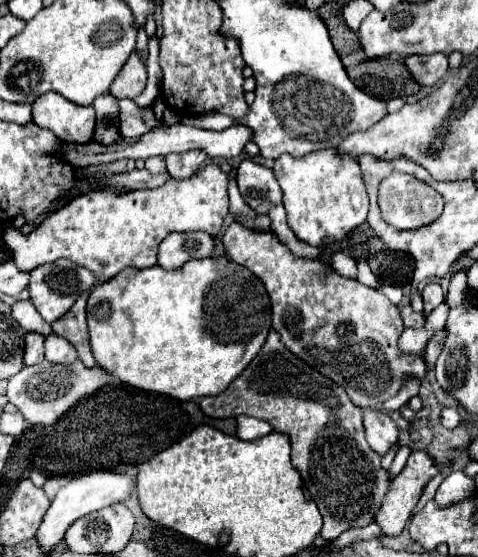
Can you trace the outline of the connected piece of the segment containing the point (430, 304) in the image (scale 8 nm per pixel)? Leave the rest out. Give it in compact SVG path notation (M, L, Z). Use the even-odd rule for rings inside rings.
M428 283L422 291L422 301L424 301L424 317L430 315L442 301L444 301L444 291L438 283Z

